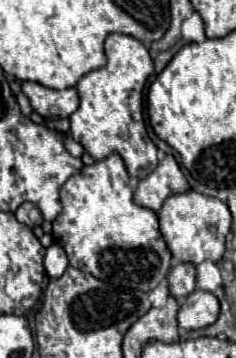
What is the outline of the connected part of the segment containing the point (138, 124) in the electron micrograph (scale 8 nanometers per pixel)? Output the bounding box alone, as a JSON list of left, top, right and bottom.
[70,33,158,179]

